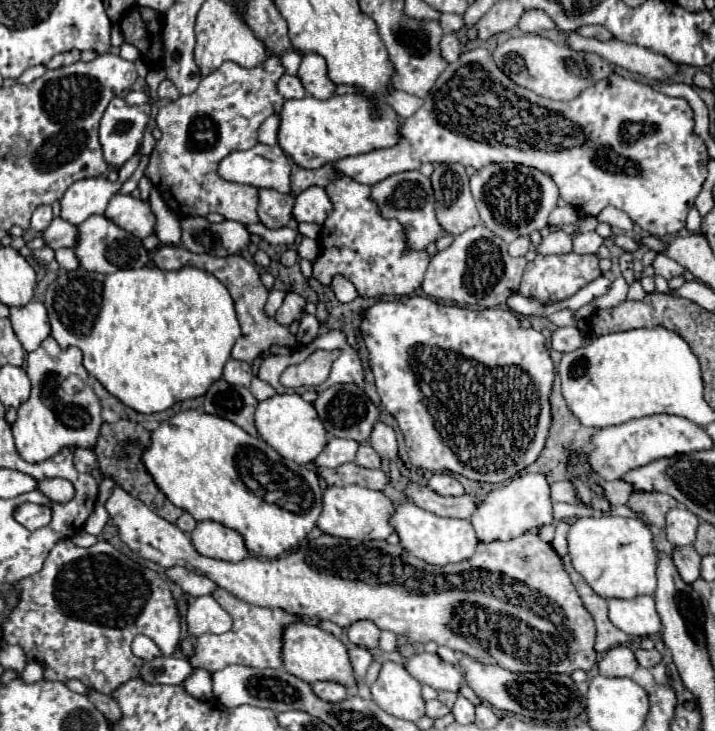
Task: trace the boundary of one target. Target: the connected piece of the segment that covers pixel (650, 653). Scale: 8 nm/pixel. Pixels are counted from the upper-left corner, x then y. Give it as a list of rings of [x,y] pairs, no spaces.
[[[638,648],[634,654],[636,654],[638,664],[644,666],[644,668],[652,668],[652,666],[656,666],[662,660],[658,650],[642,650],[642,648]]]

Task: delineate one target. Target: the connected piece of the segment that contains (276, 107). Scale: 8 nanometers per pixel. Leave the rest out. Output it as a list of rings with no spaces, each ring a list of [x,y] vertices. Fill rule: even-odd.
[[[268,56],[264,60],[264,64],[258,64],[256,68],[240,68],[238,64],[224,62],[216,72],[212,72],[212,74],[208,74],[200,80],[200,86],[196,88],[196,92],[192,92],[188,96],[180,96],[178,100],[172,100],[172,102],[168,102],[166,106],[160,108],[160,112],[156,116],[156,122],[158,122],[158,128],[162,130],[162,138],[158,140],[156,148],[150,154],[146,176],[156,186],[156,190],[162,194],[164,202],[168,204],[168,208],[172,212],[176,212],[178,216],[206,216],[212,210],[216,210],[226,220],[234,220],[234,222],[240,222],[240,224],[254,224],[254,222],[260,220],[258,212],[256,212],[258,190],[254,186],[232,184],[232,182],[222,180],[216,174],[216,168],[218,168],[218,162],[224,156],[228,156],[230,152],[248,150],[248,148],[258,144],[256,136],[258,136],[260,124],[270,114],[282,110],[284,98],[278,94],[276,84],[278,84],[280,76],[284,76],[284,72],[286,70],[282,66],[280,56]],[[228,86],[236,86],[236,90],[232,94],[224,96],[222,88],[228,88]]]

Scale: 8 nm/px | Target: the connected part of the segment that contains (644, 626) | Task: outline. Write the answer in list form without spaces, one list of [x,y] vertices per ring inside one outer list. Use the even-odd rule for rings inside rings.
[[[636,596],[630,600],[608,600],[610,606],[610,620],[614,626],[624,630],[626,634],[632,636],[652,636],[662,632],[660,616],[654,608],[654,598],[652,596]]]

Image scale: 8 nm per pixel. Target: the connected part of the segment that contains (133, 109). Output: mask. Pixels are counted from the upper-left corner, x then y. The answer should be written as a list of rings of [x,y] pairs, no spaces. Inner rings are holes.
[[[114,98],[100,122],[100,144],[110,166],[120,168],[138,152],[144,128],[150,120],[150,104],[128,106],[124,98]]]

